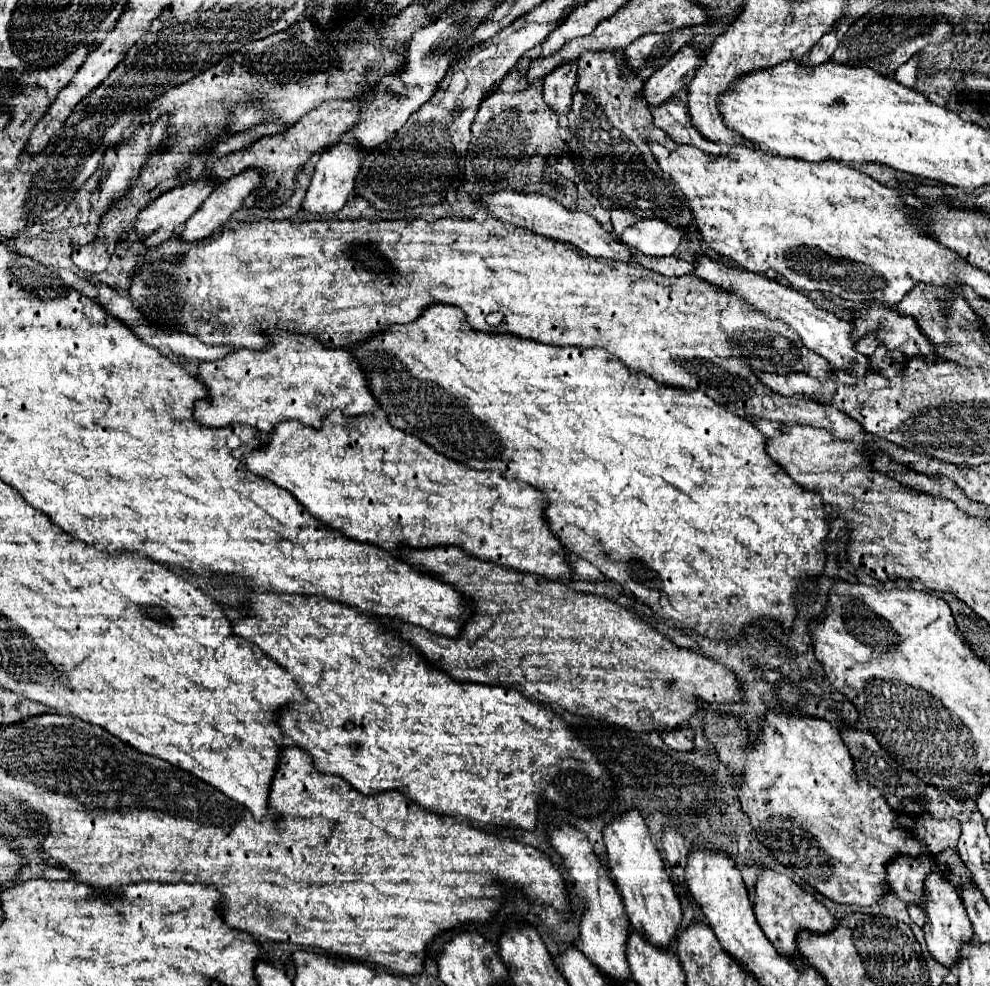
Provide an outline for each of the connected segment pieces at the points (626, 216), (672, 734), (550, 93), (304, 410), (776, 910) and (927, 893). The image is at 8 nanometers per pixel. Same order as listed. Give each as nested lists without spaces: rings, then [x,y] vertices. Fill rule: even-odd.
[[[612,210],[612,226],[616,234],[622,234],[622,230],[626,230],[628,226],[632,226],[638,218],[632,212],[626,210]]]
[[[674,728],[674,730],[666,730],[666,732],[660,732],[662,740],[674,748],[674,750],[692,750],[694,746],[694,732],[690,728]],[[684,730],[684,734],[682,734]]]
[[[562,64],[544,78],[544,100],[560,118],[560,128],[568,126],[568,114],[572,104],[572,90],[576,84],[576,64]]]
[[[280,330],[266,350],[234,350],[222,360],[200,362],[198,380],[206,386],[210,400],[194,402],[194,420],[208,428],[238,422],[268,434],[284,420],[320,426],[330,410],[356,416],[378,408],[366,388],[362,370],[348,350],[324,348],[298,332]]]
[[[760,868],[758,870],[758,880],[756,880],[756,898],[754,898],[754,914],[764,930],[766,938],[774,944],[774,948],[784,954],[784,956],[794,956],[798,954],[796,950],[796,932],[806,928],[814,932],[828,932],[834,928],[834,916],[830,910],[816,902],[812,894],[802,890],[798,884],[794,884],[788,876],[778,874],[770,868]]]
[[[930,870],[930,874],[926,874],[926,882],[924,882],[924,902],[920,904],[926,912],[926,924],[924,924],[924,936],[926,936],[926,944],[930,954],[944,966],[952,966],[956,960],[956,952],[960,950],[960,946],[964,942],[968,942],[972,938],[972,924],[968,920],[966,908],[962,904],[962,898],[956,890],[956,886],[944,878],[944,874]]]

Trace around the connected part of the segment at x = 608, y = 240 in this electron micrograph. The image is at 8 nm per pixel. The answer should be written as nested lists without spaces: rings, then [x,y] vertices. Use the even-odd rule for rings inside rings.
[[[500,190],[494,194],[484,194],[478,198],[478,202],[488,210],[490,216],[498,218],[500,222],[510,222],[512,226],[530,230],[534,234],[542,234],[546,238],[554,238],[560,242],[574,244],[576,248],[584,250],[590,256],[604,256],[612,260],[630,260],[630,252],[626,246],[618,244],[610,232],[606,232],[592,216],[584,212],[572,212],[564,208],[560,202],[542,196],[542,194],[524,194],[524,192],[512,192],[512,190]]]

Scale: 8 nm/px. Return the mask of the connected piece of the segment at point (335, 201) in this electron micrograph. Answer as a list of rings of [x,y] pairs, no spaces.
[[[338,142],[336,146],[330,146],[322,152],[318,164],[316,164],[316,170],[314,170],[314,176],[310,180],[310,188],[304,196],[304,202],[302,202],[302,208],[304,210],[310,210],[310,212],[318,212],[318,214],[332,214],[332,212],[338,212],[350,192],[354,190],[354,178],[358,174],[358,170],[362,170],[362,162],[364,162],[364,156],[362,150],[358,150],[358,146],[354,146],[352,142],[350,144],[344,144],[344,142]]]

